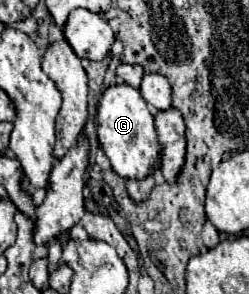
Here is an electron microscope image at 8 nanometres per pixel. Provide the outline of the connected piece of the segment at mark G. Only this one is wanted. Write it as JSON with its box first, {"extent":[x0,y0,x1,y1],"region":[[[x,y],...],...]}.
{"extent":[98,85,160,179],"region":[[[112,85],[98,103],[98,141],[112,169],[122,179],[140,179],[160,167],[160,141],[156,141],[154,115],[142,93],[130,85]]]}

